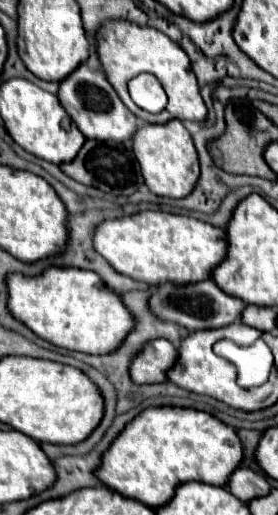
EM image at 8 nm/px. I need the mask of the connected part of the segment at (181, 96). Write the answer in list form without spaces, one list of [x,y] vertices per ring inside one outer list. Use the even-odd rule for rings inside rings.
[[[125,19],[103,23],[103,27],[99,27],[99,35],[95,35],[95,51],[97,51],[99,63],[109,79],[109,83],[113,85],[113,89],[117,91],[121,101],[127,105],[127,109],[133,111],[139,119],[143,119],[147,123],[165,123],[169,119],[203,121],[207,117],[207,107],[199,95],[199,85],[197,85],[197,79],[189,67],[189,57],[165,33],[161,33],[153,27],[135,25]],[[139,73],[155,75],[169,97],[167,107],[157,115],[151,115],[151,113],[139,109],[133,103],[133,99],[129,97],[127,83],[133,77],[137,77]]]

